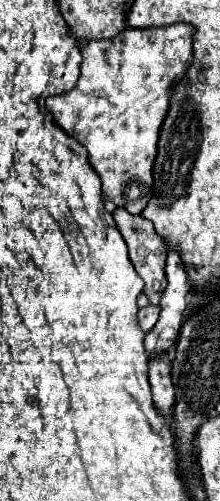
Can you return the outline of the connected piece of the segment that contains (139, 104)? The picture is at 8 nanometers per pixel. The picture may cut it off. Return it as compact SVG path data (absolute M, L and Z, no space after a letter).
M185 22L179 24L171 24L171 26L159 26L159 28L125 28L121 34L113 36L113 38L103 38L103 40L91 40L81 52L83 52L83 62L81 62L81 74L77 80L77 86L65 94L59 96L51 96L47 98L47 110L53 114L53 120L57 126L61 126L65 132L69 132L75 140L79 140L87 152L89 152L89 162L93 166L93 170L99 174L101 178L101 190L103 190L103 198L111 200L115 206L125 208L131 214L141 214L149 202L149 198L153 196L153 162L157 158L157 138L161 132L161 126L165 122L165 114L169 112L169 102L173 96L173 88L177 86L177 82L181 82L185 78L185 72L189 70L191 62L193 62L193 34L195 34L195 26L189 26Z

